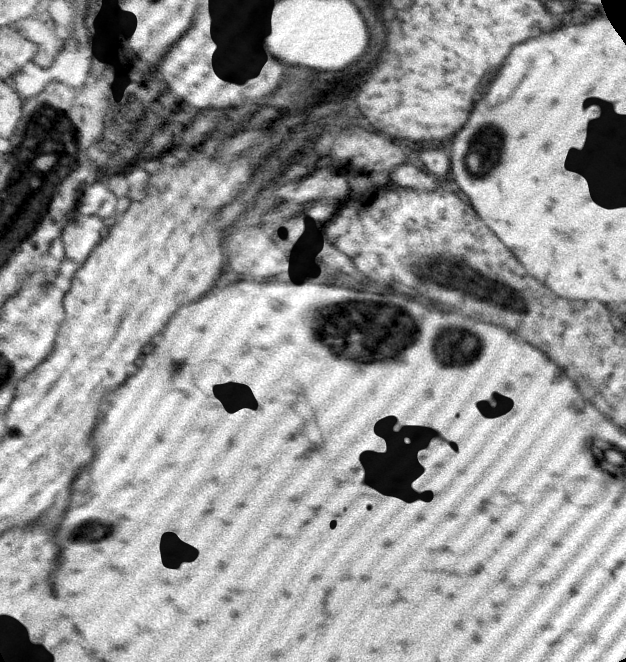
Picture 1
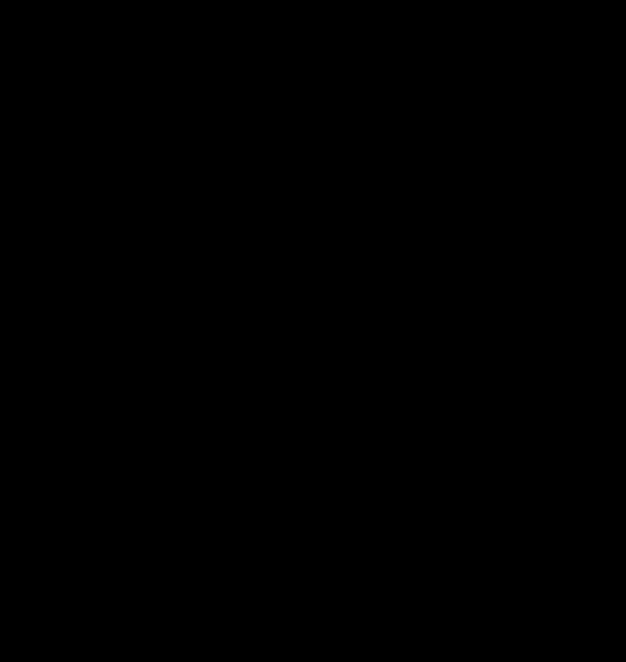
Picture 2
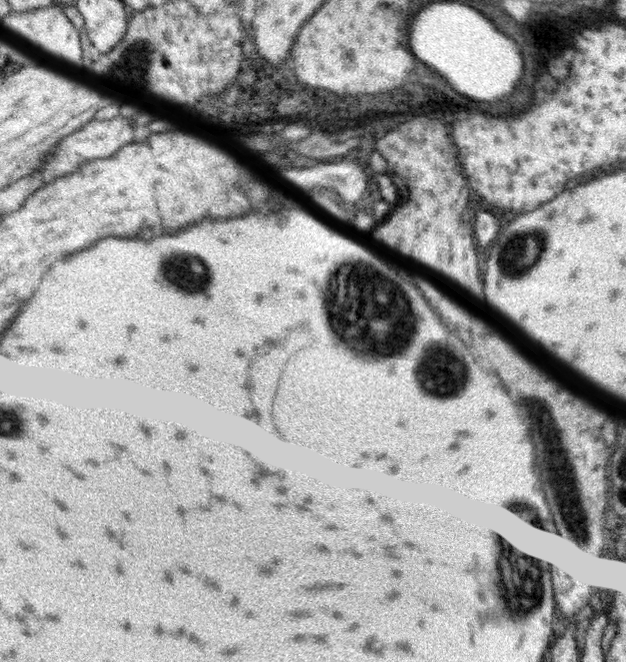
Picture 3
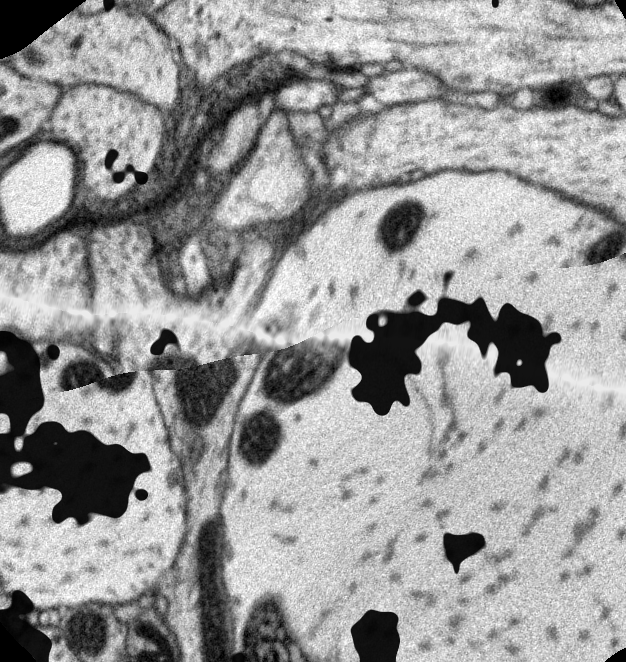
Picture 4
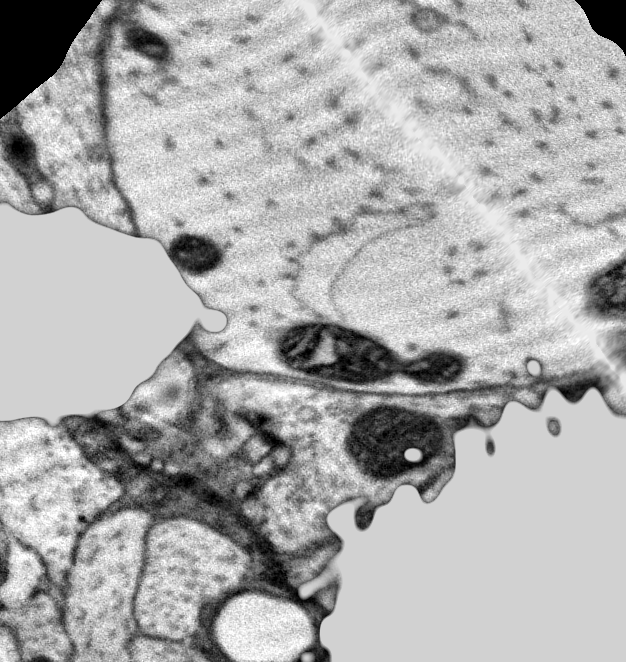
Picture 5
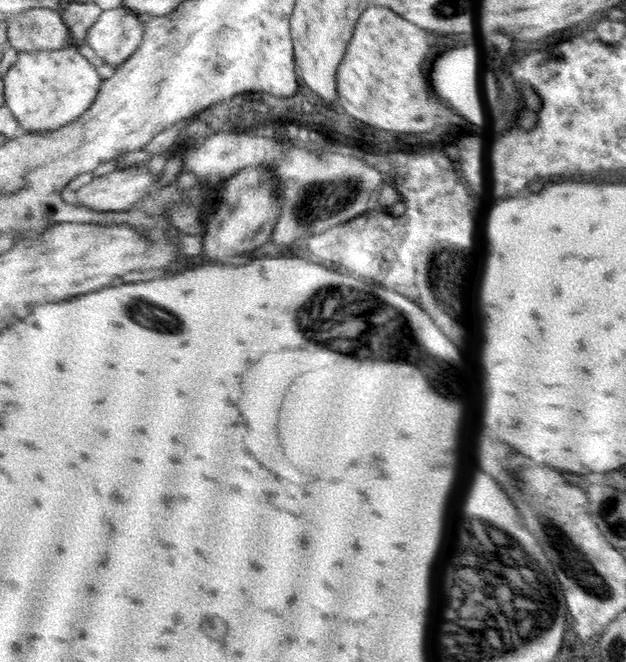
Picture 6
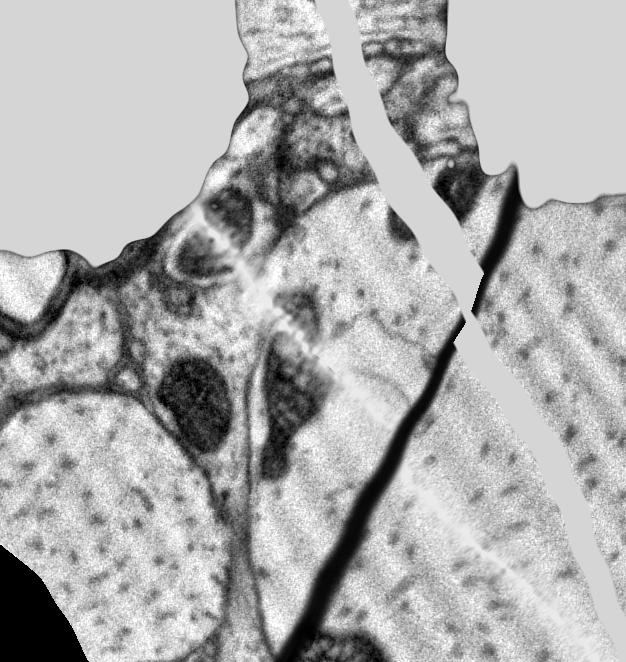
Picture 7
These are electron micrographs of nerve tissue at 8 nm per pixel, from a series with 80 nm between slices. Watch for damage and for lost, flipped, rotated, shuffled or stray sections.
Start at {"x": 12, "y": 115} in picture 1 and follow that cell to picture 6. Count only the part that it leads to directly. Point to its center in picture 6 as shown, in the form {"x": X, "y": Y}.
{"x": 114, "y": 34}

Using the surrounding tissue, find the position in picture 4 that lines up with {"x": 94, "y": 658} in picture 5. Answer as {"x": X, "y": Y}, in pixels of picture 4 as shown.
{"x": 65, "y": 42}

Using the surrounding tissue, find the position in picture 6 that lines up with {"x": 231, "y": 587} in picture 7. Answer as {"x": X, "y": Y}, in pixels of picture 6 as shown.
{"x": 496, "y": 449}

